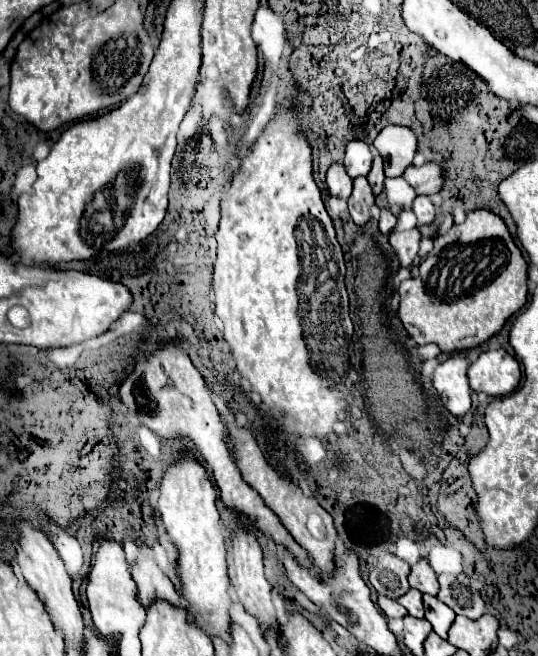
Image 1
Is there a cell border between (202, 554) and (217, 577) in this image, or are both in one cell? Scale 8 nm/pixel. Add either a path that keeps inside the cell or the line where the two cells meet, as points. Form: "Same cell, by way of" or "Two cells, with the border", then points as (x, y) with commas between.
Same cell, by way of (210, 577)

